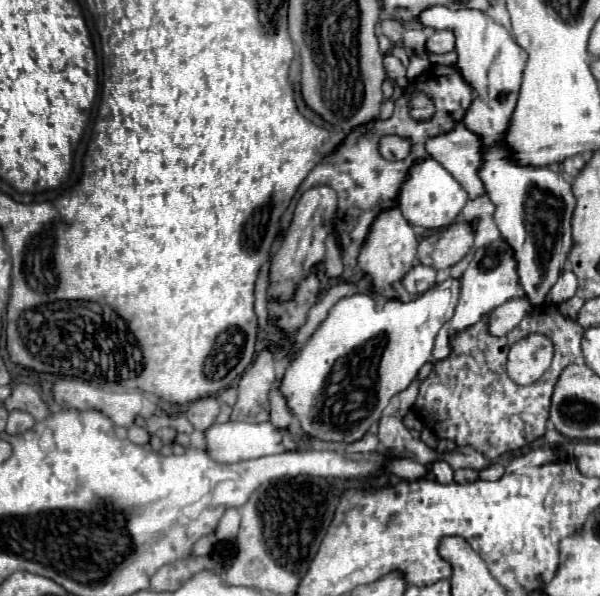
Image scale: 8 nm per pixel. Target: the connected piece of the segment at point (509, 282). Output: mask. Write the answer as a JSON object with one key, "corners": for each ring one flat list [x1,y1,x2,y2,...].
{"corners":[[499,238,485,248,477,248,473,260,469,262,469,268,465,270,465,274,461,278,461,296,459,296,459,304,455,308,455,316,447,324,443,324,443,328,439,330,439,334,435,338,433,362,449,356,449,336,451,334,461,332,463,328,475,324,477,320,481,320,481,316,489,314,491,310,495,310,503,302,517,298,517,296,521,296,521,288,519,288,519,277,513,250,509,244]]}

